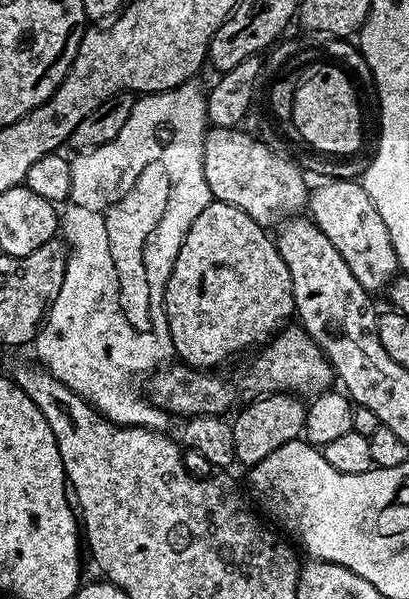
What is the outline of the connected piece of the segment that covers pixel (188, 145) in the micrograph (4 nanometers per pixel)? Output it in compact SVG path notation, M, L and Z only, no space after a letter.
M194 83L178 85L176 89L168 89L162 93L147 93L138 96L131 107L131 116L127 123L123 123L119 135L111 139L111 143L103 143L103 147L86 149L76 154L71 161L71 195L63 209L63 237L67 242L69 258L63 275L63 287L59 287L59 295L55 295L53 306L41 326L37 330L35 346L37 345L36 360L49 370L55 379L59 379L71 391L78 393L84 401L89 402L97 412L102 413L108 421L116 425L139 425L147 429L164 430L167 414L158 409L148 396L137 386L133 373L129 369L156 370L164 366L174 356L173 340L165 314L165 288L167 279L175 267L175 259L179 255L179 247L183 247L183 239L187 231L191 231L191 223L203 215L203 211L213 200L211 191L207 187L207 175L203 175L203 143L207 132L207 118L205 116L206 90L200 89Z

